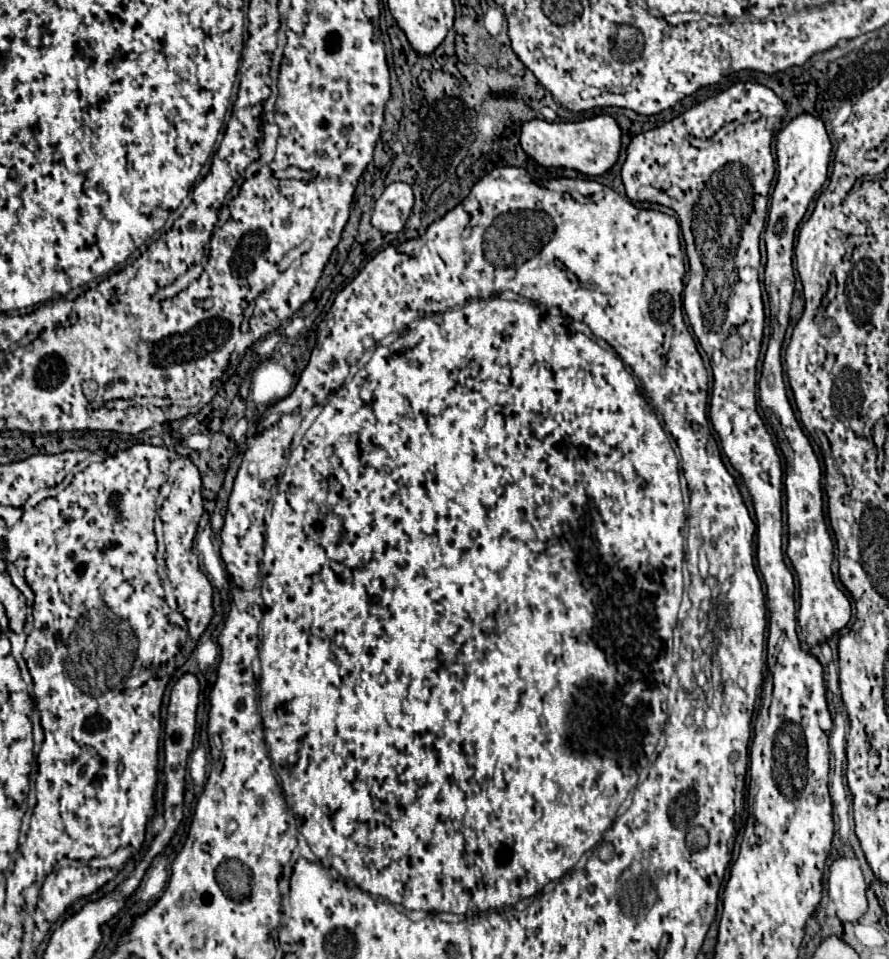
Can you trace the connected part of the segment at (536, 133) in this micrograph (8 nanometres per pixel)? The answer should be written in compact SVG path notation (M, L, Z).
M599 115L577 123L549 123L531 119L523 123L519 143L523 151L541 167L567 167L595 177L603 175L615 165L621 151L621 129L609 115Z

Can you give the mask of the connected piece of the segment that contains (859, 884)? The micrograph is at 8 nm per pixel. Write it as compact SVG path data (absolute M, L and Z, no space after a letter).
M841 857L833 861L829 871L829 897L837 905L841 921L857 921L867 911L865 881L857 859Z

